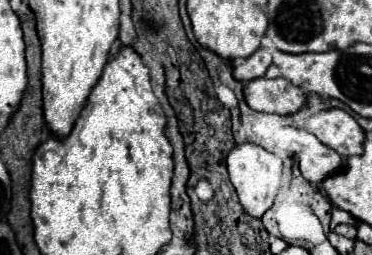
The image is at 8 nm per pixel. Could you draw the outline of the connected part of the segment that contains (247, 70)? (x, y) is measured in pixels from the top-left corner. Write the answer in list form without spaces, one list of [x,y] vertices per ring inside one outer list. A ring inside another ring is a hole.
[[[259,48],[255,54],[251,54],[233,68],[233,78],[239,82],[249,82],[265,76],[265,70],[269,66],[271,66],[271,54],[265,48]]]

